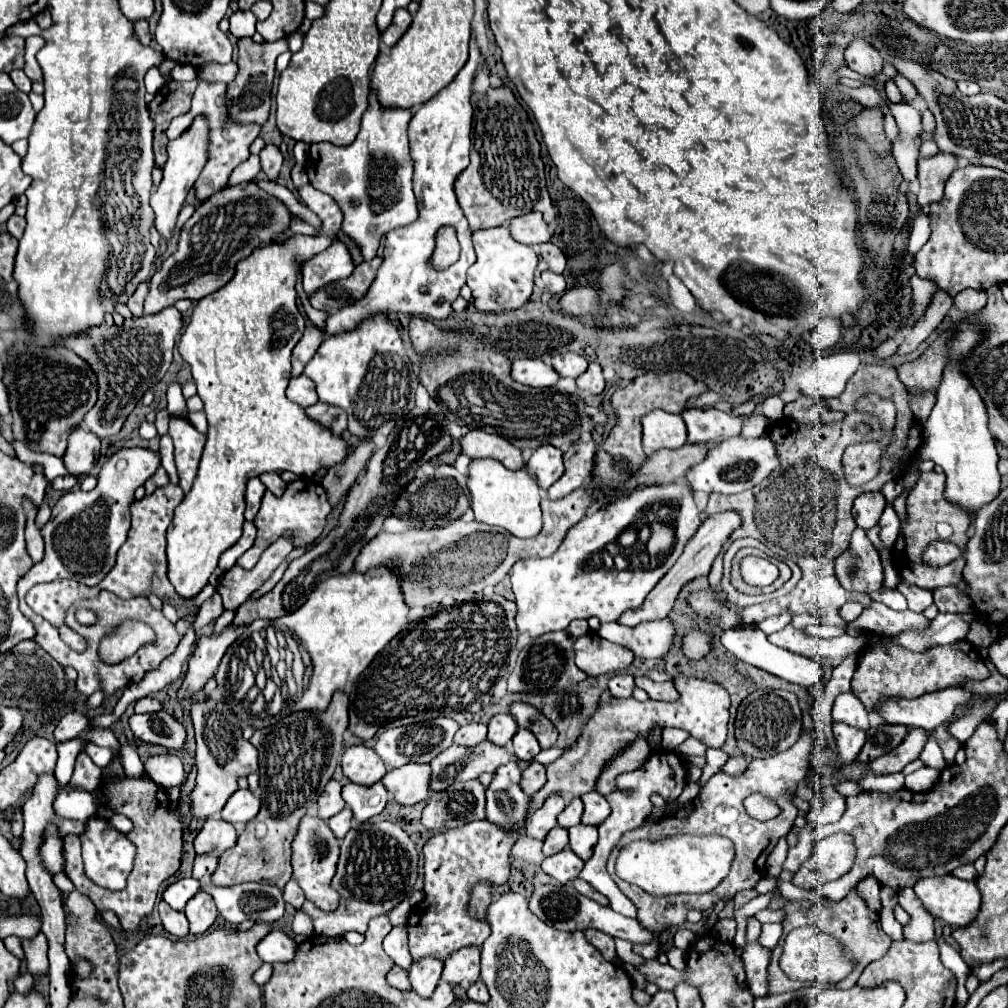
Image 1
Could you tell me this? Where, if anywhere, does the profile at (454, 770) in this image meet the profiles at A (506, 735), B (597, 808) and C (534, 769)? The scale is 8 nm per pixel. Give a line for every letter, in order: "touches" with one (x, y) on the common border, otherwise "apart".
A: touches (497, 744)
B: apart
C: apart

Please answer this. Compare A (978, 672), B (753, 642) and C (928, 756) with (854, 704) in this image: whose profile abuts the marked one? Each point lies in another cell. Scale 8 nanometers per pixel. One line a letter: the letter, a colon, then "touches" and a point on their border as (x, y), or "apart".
A: touches (859, 700)
B: apart
C: apart

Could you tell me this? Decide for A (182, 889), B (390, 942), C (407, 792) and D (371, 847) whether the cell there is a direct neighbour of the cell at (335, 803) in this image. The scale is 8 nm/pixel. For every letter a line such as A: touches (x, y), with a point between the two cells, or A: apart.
A: apart
B: apart
C: apart
D: apart

